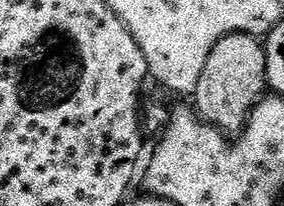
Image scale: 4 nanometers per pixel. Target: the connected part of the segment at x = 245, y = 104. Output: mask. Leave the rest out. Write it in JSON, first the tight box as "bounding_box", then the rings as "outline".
{"bounding_box":[195,32,267,134],"outline":[[[236,32],[224,38],[211,50],[211,58],[207,58],[207,66],[203,66],[203,75],[199,77],[199,86],[195,93],[195,111],[206,124],[221,129],[226,134],[237,134],[244,129],[253,108],[267,92],[267,58],[265,45],[258,37],[248,36],[246,32]]]}

